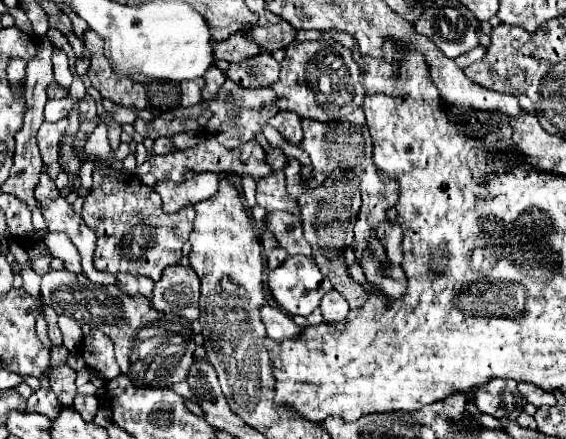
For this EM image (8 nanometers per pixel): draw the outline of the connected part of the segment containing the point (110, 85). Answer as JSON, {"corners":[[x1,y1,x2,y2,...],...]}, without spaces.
{"corners":[[85,31,83,41,91,55,91,67,89,67,87,75,91,79,91,85,101,93,101,97,111,99,113,103,127,107,127,109,139,109,139,111,145,109,147,95,145,95,143,85,133,79,119,77,111,69,107,57,103,53,103,39,93,31]]}

